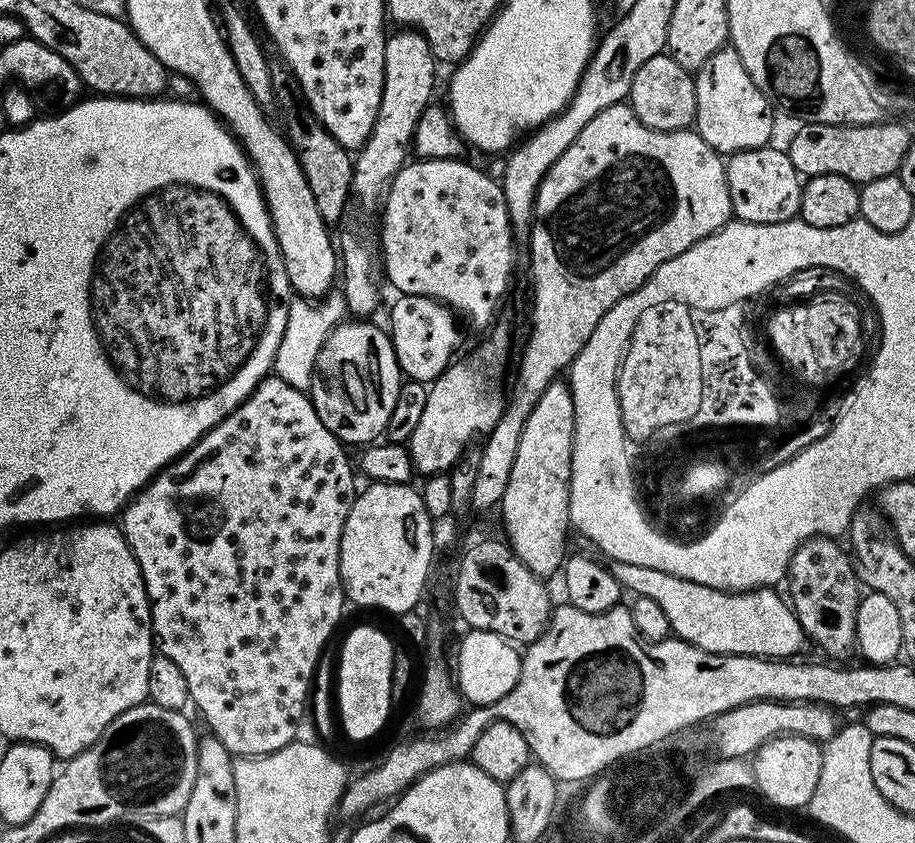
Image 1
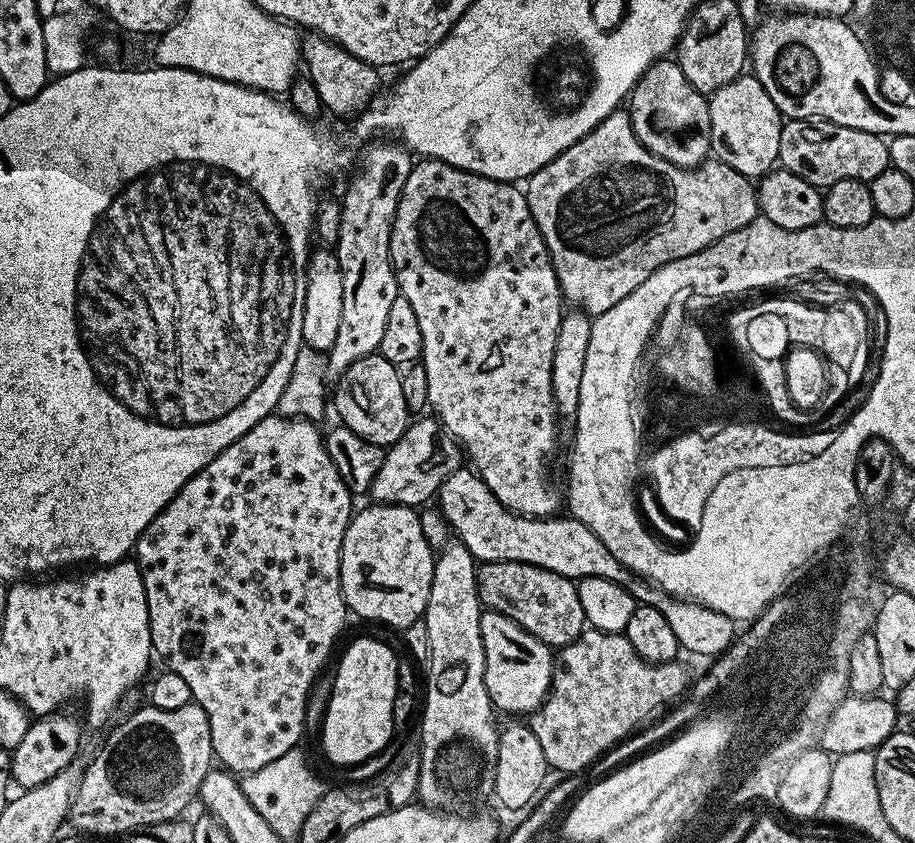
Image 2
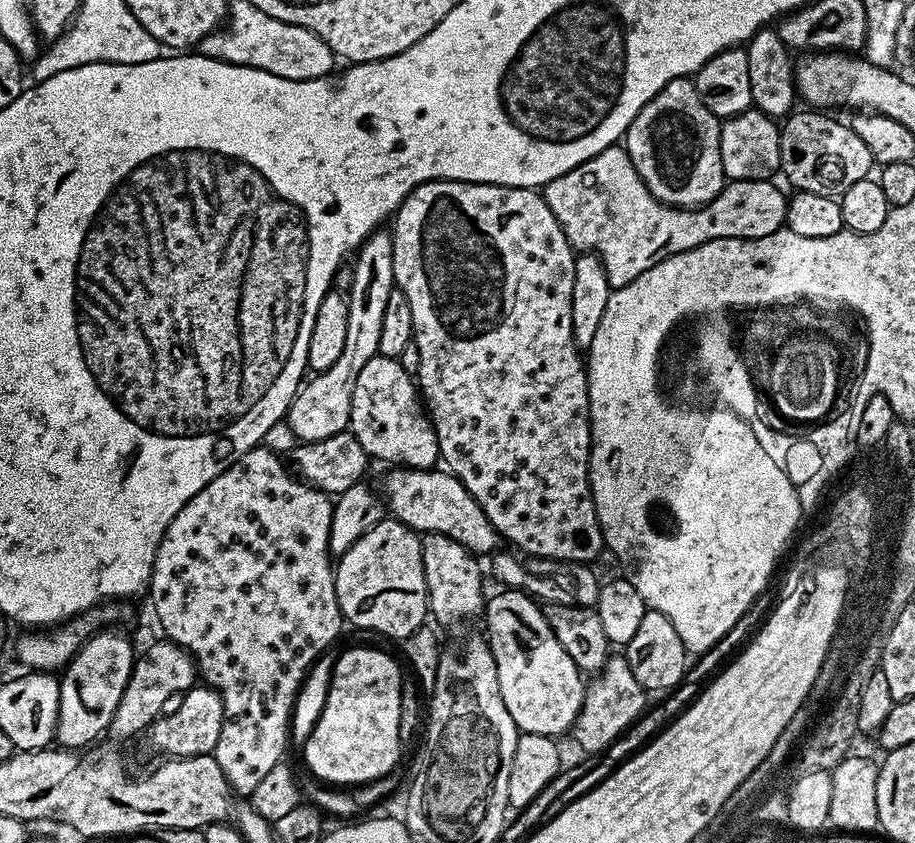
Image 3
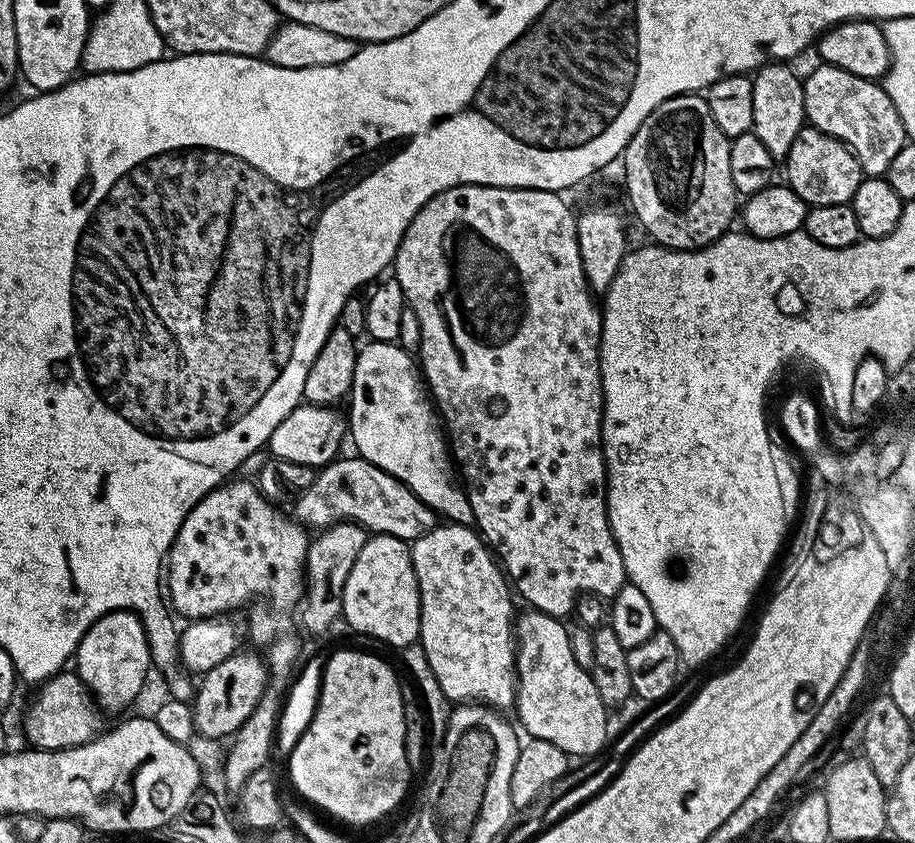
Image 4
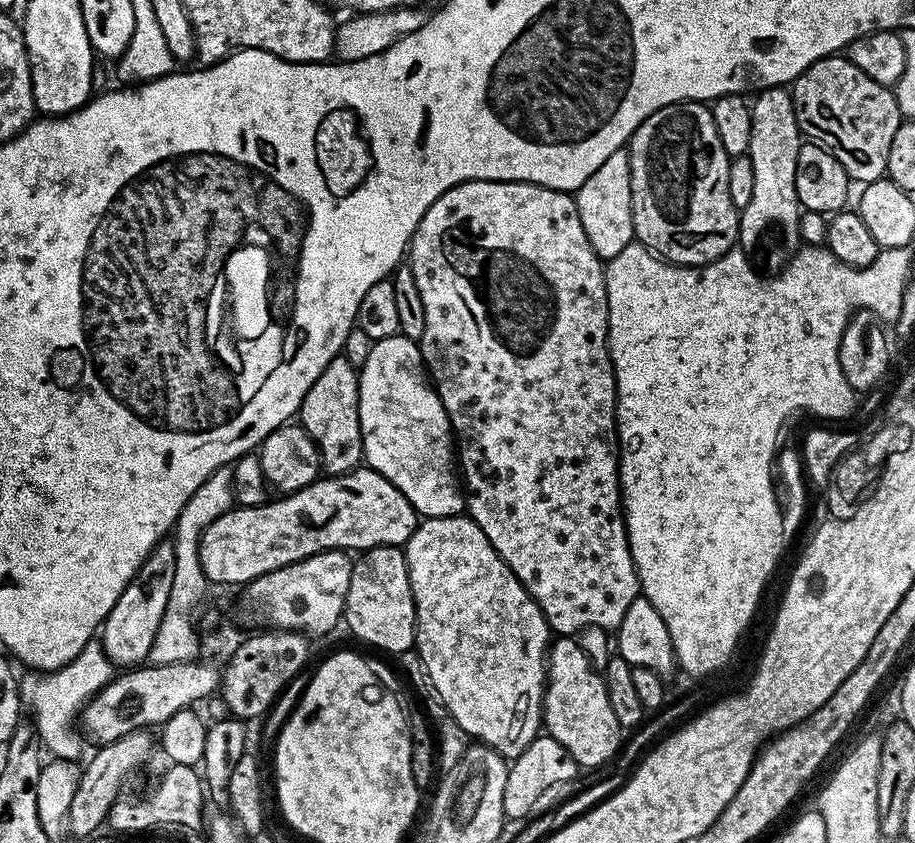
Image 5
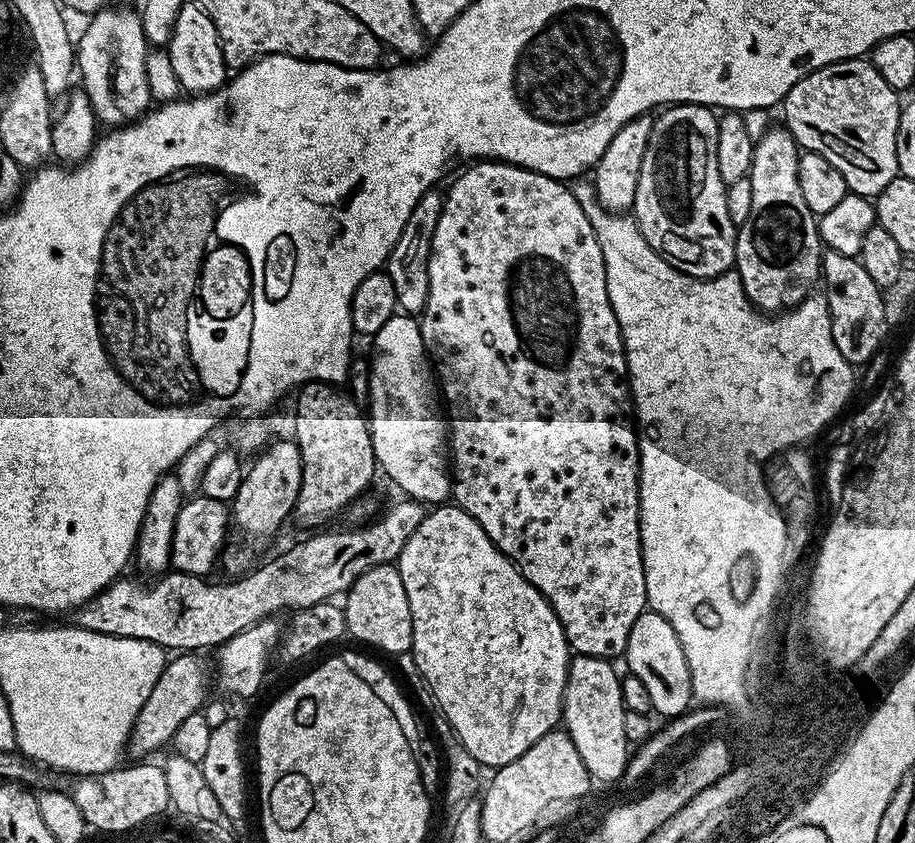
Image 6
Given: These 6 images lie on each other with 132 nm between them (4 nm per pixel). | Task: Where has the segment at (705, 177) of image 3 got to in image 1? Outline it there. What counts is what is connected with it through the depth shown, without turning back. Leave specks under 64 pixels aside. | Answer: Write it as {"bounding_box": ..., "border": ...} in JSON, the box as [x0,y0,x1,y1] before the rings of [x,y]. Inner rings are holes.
{"bounding_box":[627,54,696,132],"border":[[[661,54],[650,58],[650,62],[645,62],[642,70],[634,74],[627,103],[646,126],[659,132],[682,132],[696,118],[696,86],[693,77],[685,68],[678,66],[672,56]]]}

